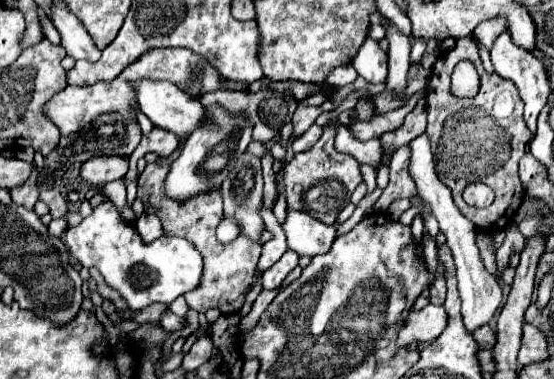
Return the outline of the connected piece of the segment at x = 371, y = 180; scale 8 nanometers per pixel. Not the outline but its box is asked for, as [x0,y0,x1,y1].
[360,163,376,193]

